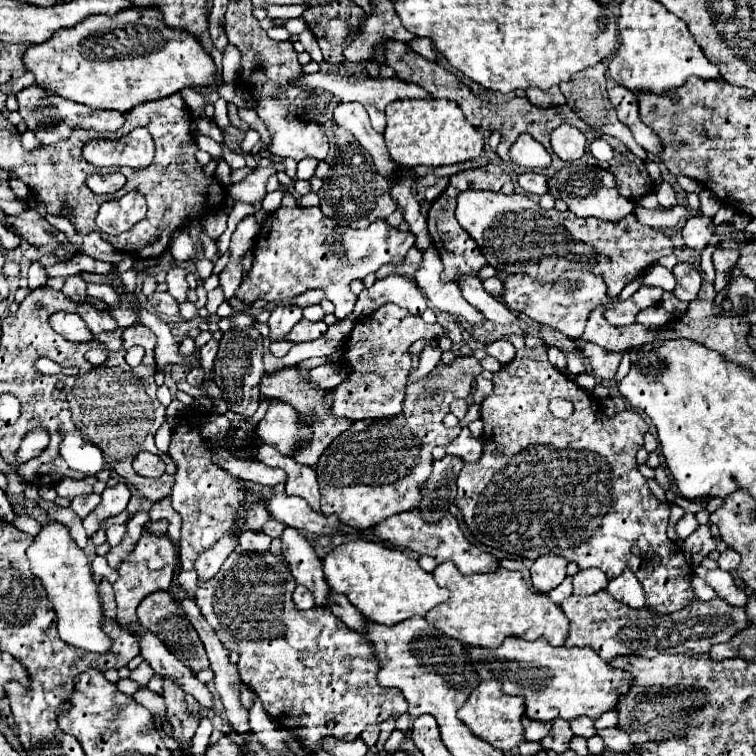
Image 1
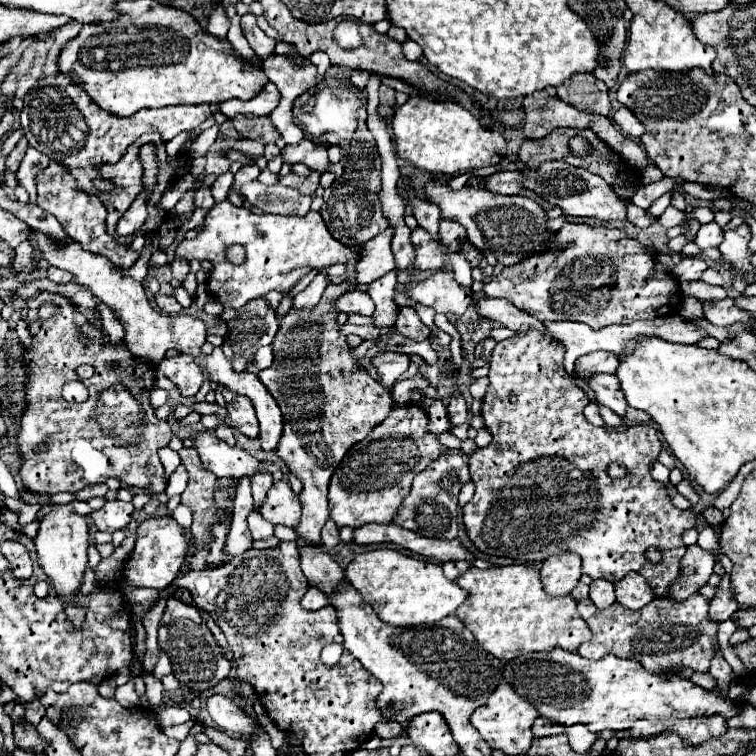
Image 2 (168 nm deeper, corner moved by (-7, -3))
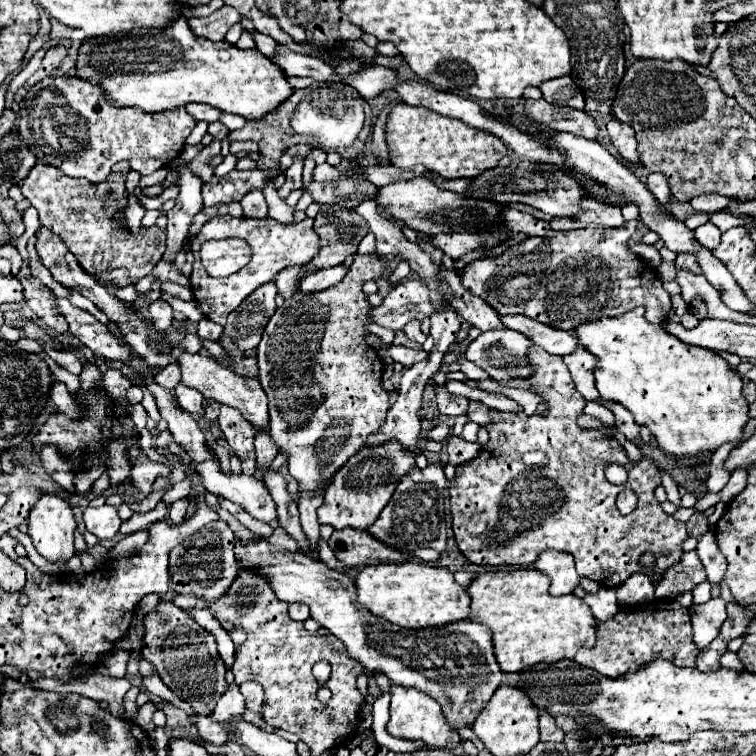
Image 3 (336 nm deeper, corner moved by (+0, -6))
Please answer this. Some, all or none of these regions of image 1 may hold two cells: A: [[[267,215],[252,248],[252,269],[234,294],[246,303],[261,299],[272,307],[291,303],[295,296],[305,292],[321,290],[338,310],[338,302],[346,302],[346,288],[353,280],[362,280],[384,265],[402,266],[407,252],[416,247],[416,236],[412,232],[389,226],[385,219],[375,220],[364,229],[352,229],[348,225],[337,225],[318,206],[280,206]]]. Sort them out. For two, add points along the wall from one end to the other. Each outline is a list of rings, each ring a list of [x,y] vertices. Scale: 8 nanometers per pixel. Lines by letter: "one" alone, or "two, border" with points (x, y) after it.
A: one

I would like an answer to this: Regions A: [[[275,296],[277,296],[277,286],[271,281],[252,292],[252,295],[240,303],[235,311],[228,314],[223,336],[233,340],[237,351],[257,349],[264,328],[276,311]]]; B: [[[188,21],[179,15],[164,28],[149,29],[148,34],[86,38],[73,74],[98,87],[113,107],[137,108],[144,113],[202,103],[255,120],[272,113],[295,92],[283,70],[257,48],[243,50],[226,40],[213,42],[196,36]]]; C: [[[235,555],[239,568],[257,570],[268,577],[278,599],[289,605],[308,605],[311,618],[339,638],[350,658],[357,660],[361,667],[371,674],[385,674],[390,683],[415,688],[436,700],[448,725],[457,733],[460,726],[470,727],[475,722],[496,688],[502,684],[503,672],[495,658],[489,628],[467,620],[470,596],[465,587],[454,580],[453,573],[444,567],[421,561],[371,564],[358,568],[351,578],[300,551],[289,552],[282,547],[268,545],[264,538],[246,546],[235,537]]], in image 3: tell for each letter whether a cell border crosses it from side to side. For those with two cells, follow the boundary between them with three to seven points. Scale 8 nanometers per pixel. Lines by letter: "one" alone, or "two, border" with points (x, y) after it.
A: one
B: one
C: two, border (354, 578), (356, 601), (372, 614), (402, 627), (418, 628), (466, 619)

